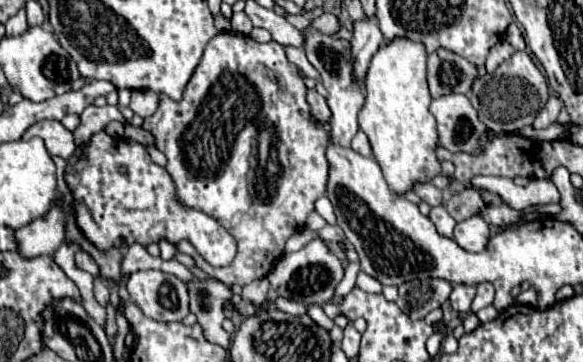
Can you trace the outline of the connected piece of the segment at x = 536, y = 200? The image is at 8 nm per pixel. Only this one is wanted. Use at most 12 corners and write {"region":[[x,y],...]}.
{"region":[[471,178],[475,190],[487,190],[515,210],[559,202],[549,180],[529,178],[515,186],[511,178]]}

